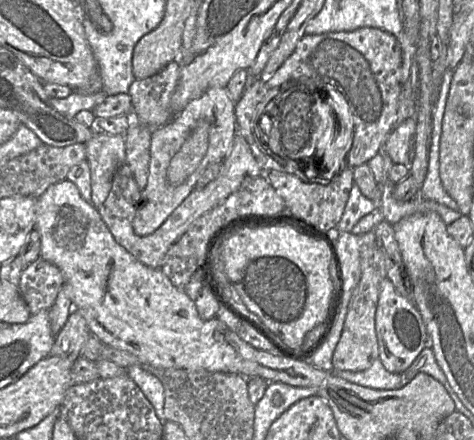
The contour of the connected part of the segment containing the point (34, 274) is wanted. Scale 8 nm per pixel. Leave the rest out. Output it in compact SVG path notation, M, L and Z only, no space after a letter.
M40 257L22 270L18 290L34 315L52 307L63 285L61 270Z

